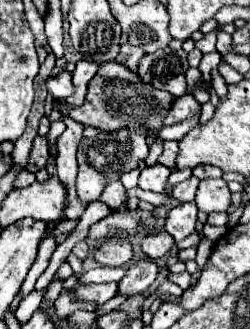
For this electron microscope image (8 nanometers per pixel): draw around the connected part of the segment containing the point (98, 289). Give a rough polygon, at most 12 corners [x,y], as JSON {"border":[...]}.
{"border":[[118,282],[88,284],[74,292],[78,302],[108,302],[118,294]]}

